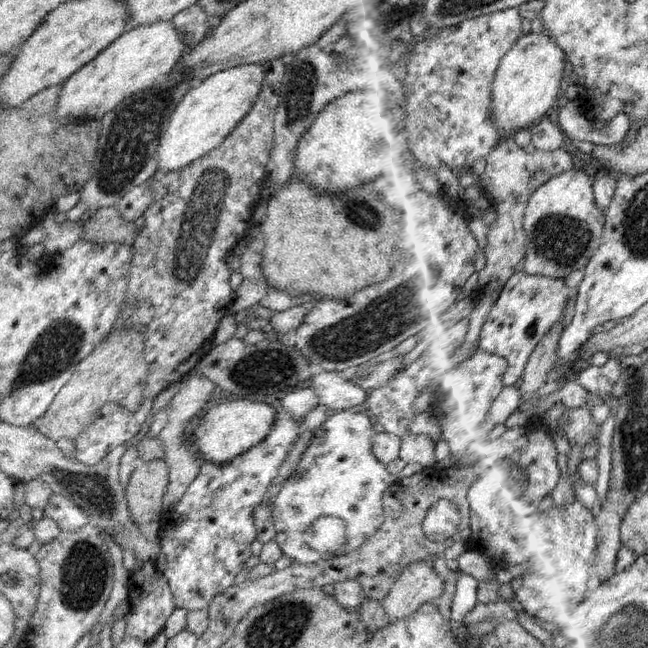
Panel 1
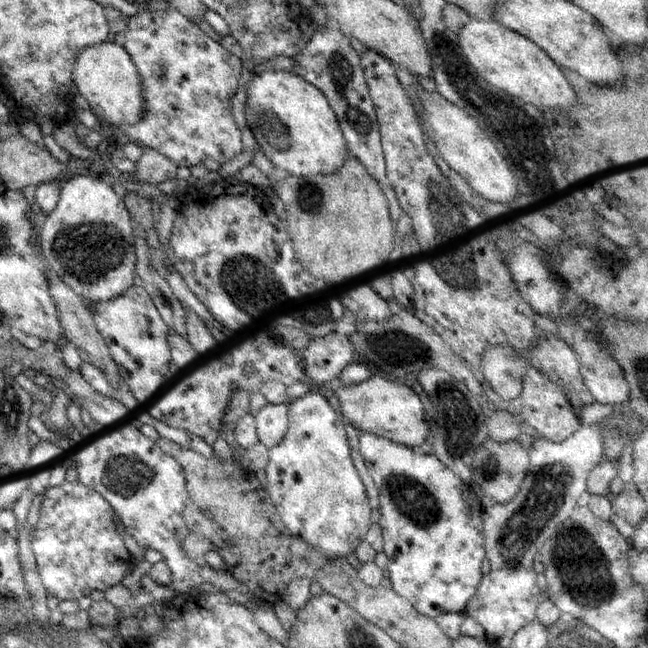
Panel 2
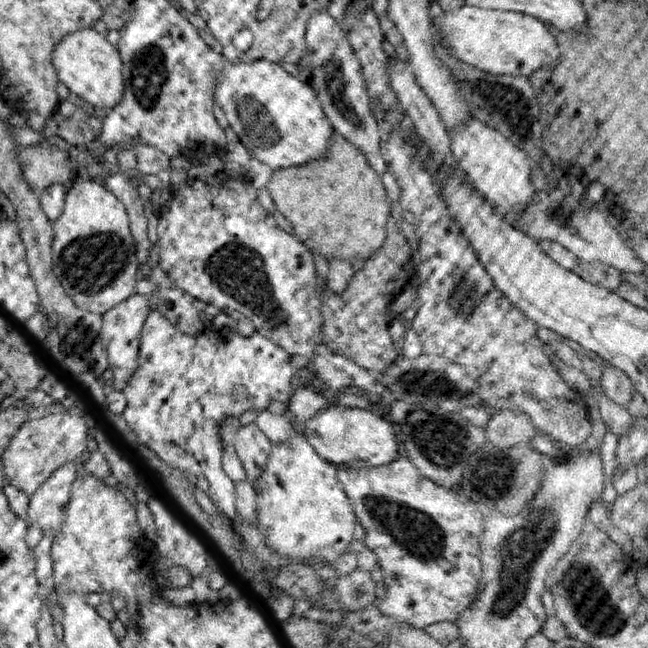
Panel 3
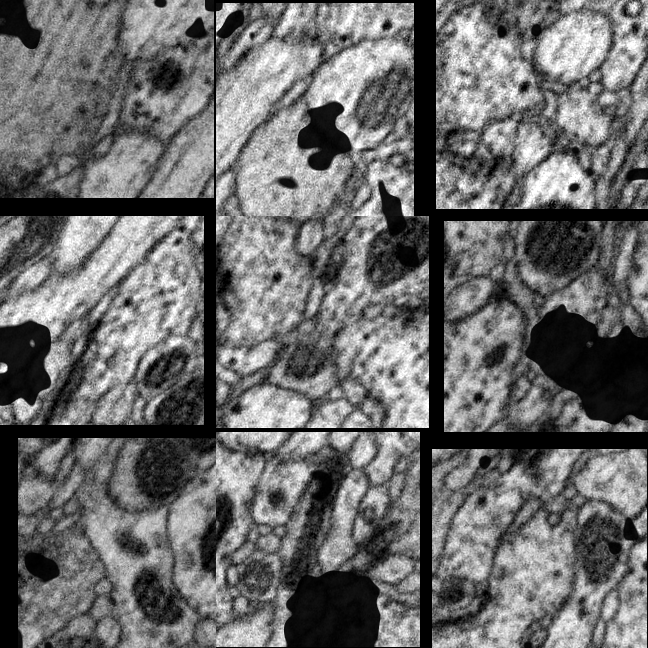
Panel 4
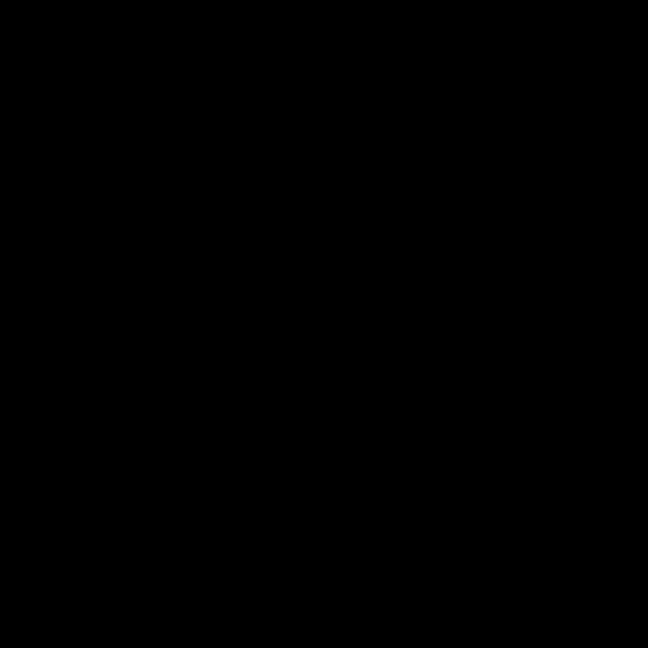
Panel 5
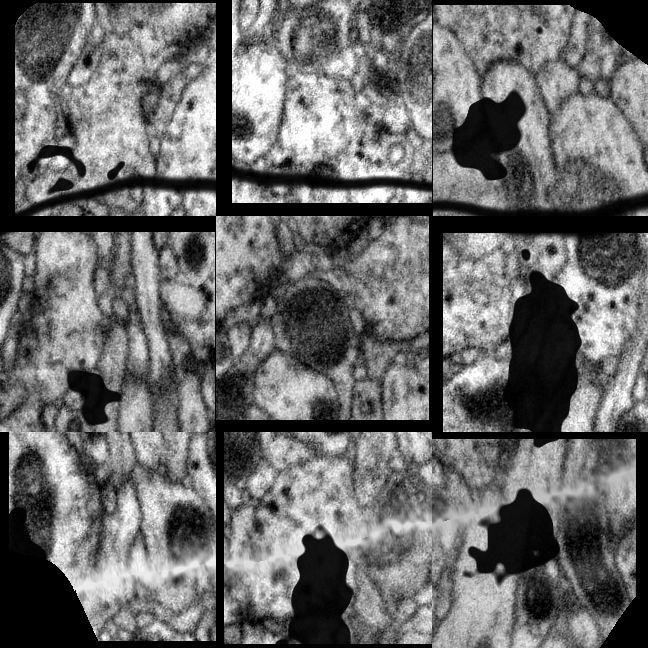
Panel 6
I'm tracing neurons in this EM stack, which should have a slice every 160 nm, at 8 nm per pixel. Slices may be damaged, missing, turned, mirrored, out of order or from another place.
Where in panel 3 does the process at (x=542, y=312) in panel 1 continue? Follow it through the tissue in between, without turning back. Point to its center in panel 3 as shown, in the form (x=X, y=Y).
(x=121, y=327)

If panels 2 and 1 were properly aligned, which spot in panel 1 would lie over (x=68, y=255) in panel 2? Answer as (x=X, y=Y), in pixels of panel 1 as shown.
(x=575, y=243)

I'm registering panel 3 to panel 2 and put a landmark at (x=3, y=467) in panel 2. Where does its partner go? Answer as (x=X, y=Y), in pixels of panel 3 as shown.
(x=13, y=431)

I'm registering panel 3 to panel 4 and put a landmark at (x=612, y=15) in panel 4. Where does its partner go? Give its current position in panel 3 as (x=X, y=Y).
(x=35, y=22)

